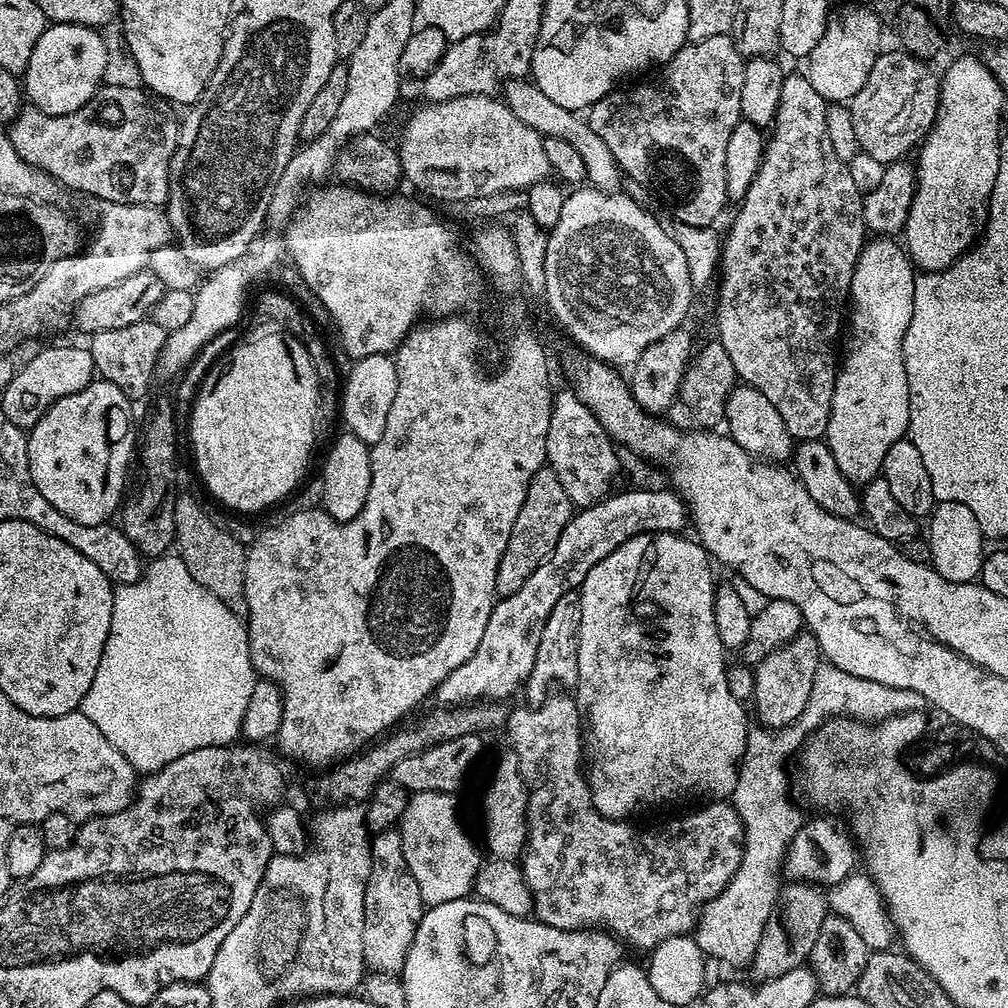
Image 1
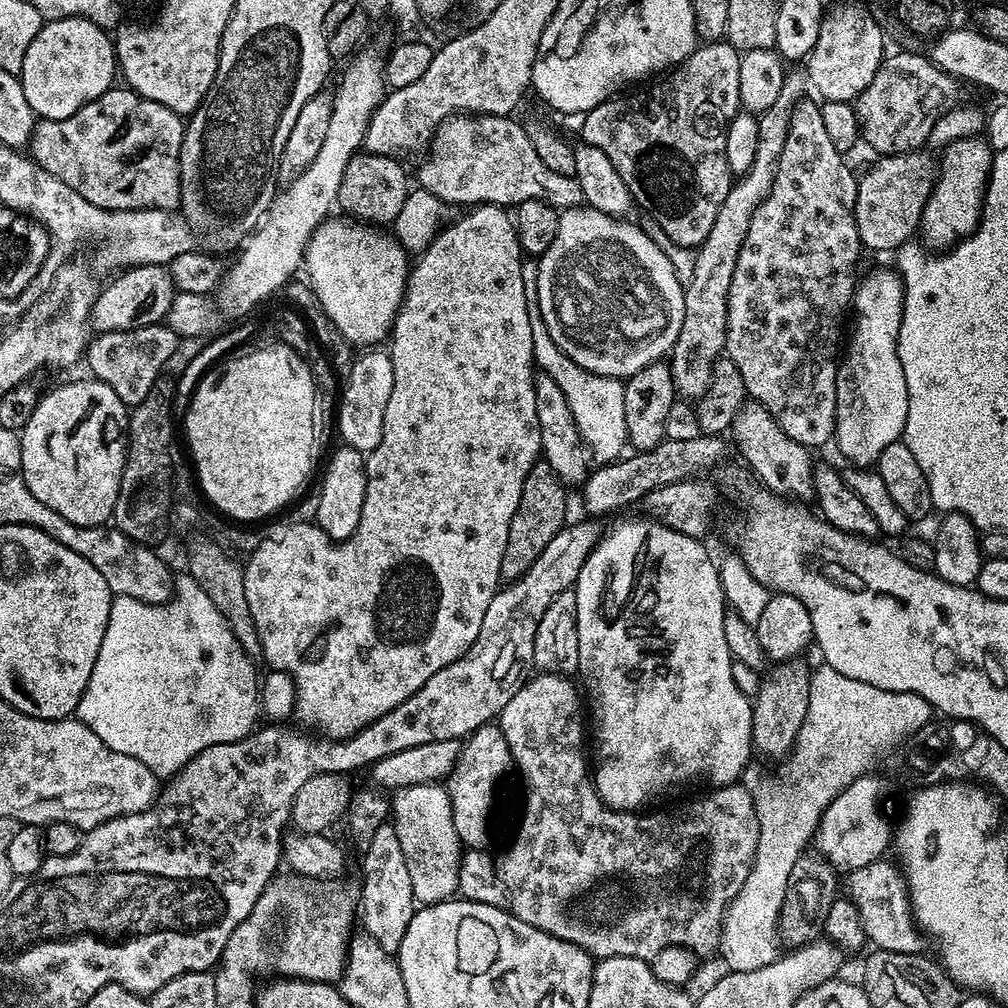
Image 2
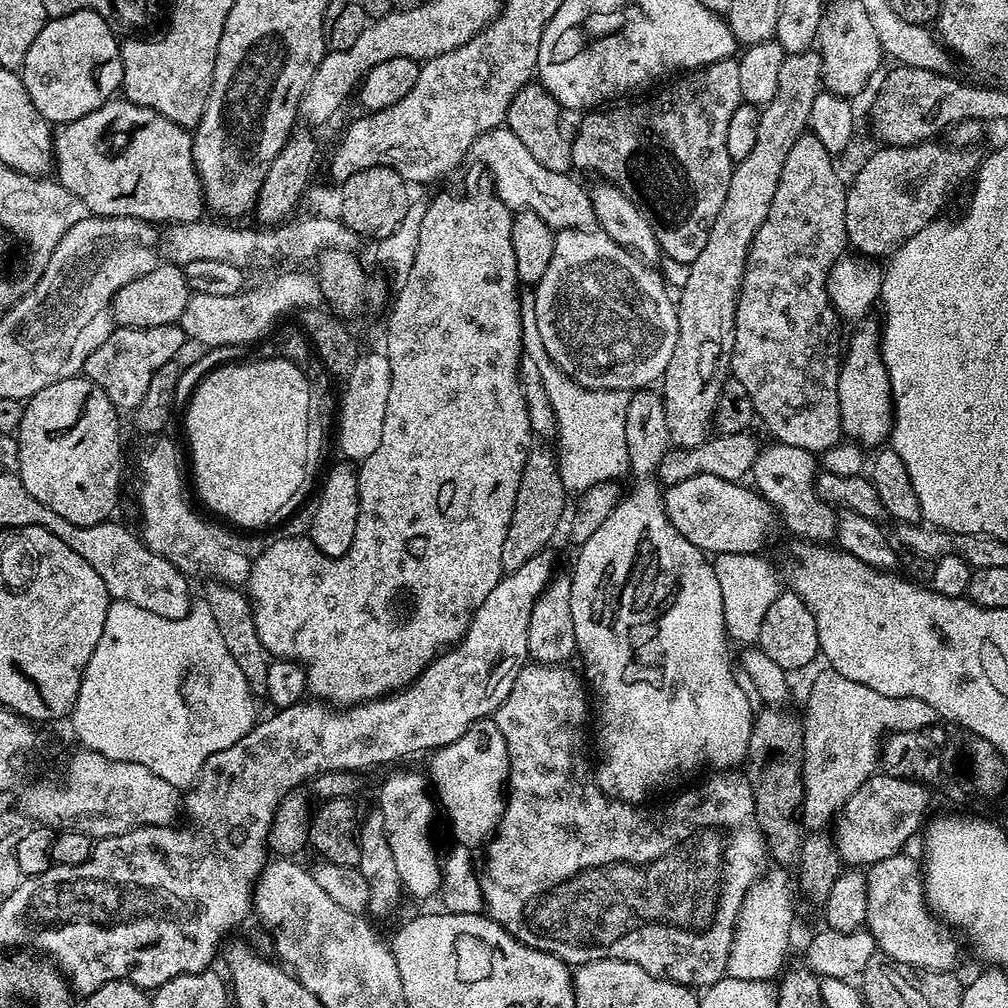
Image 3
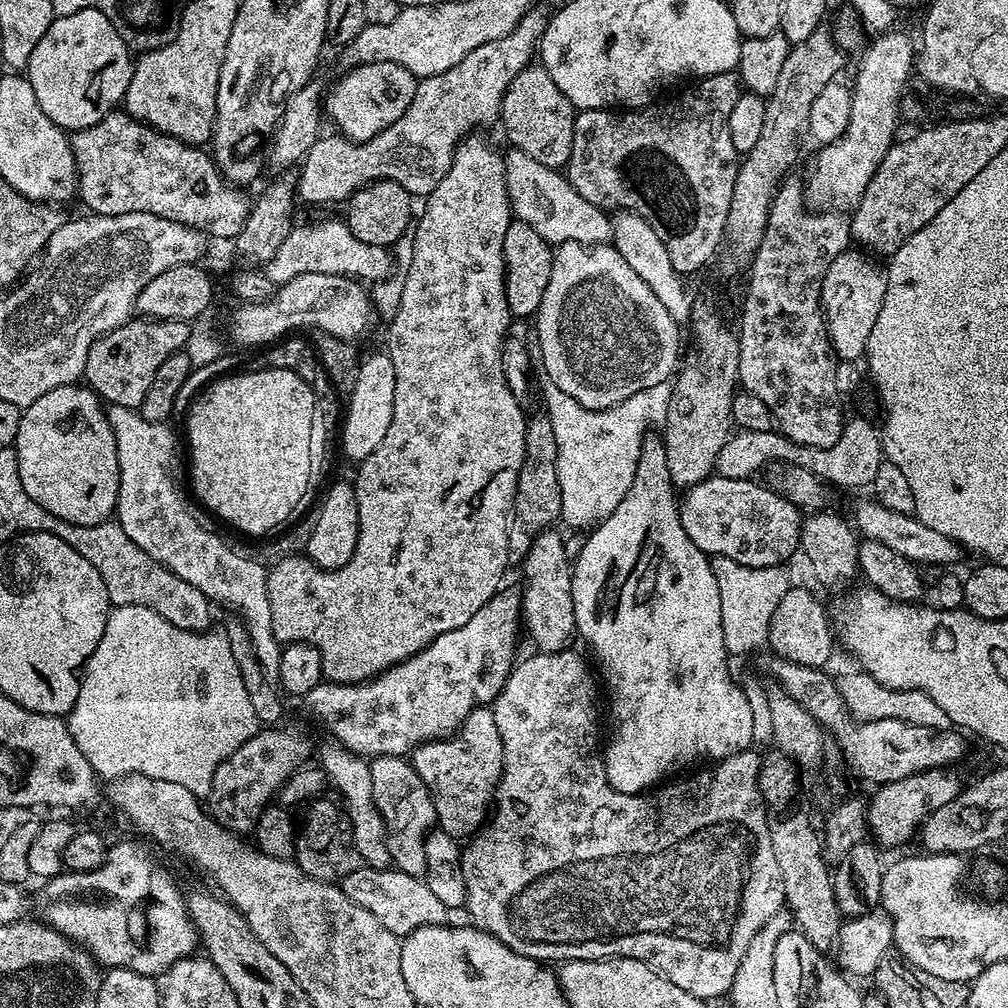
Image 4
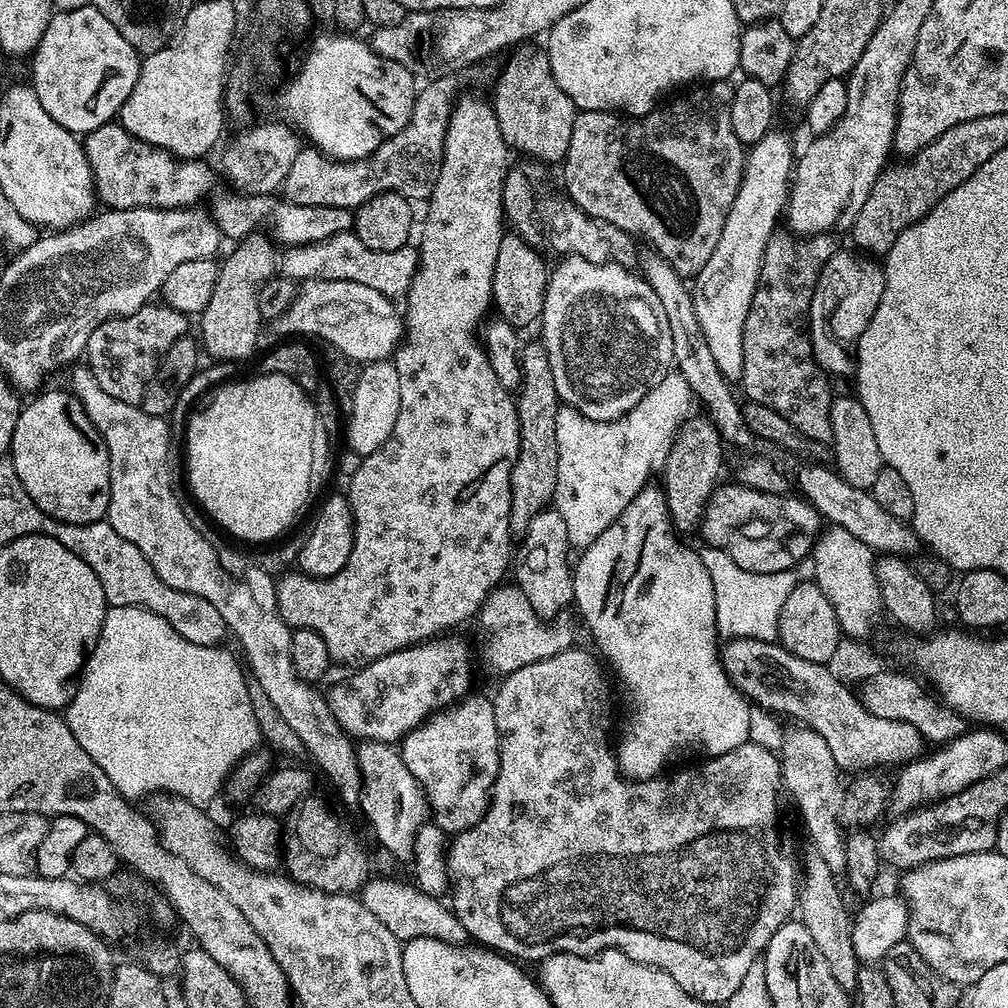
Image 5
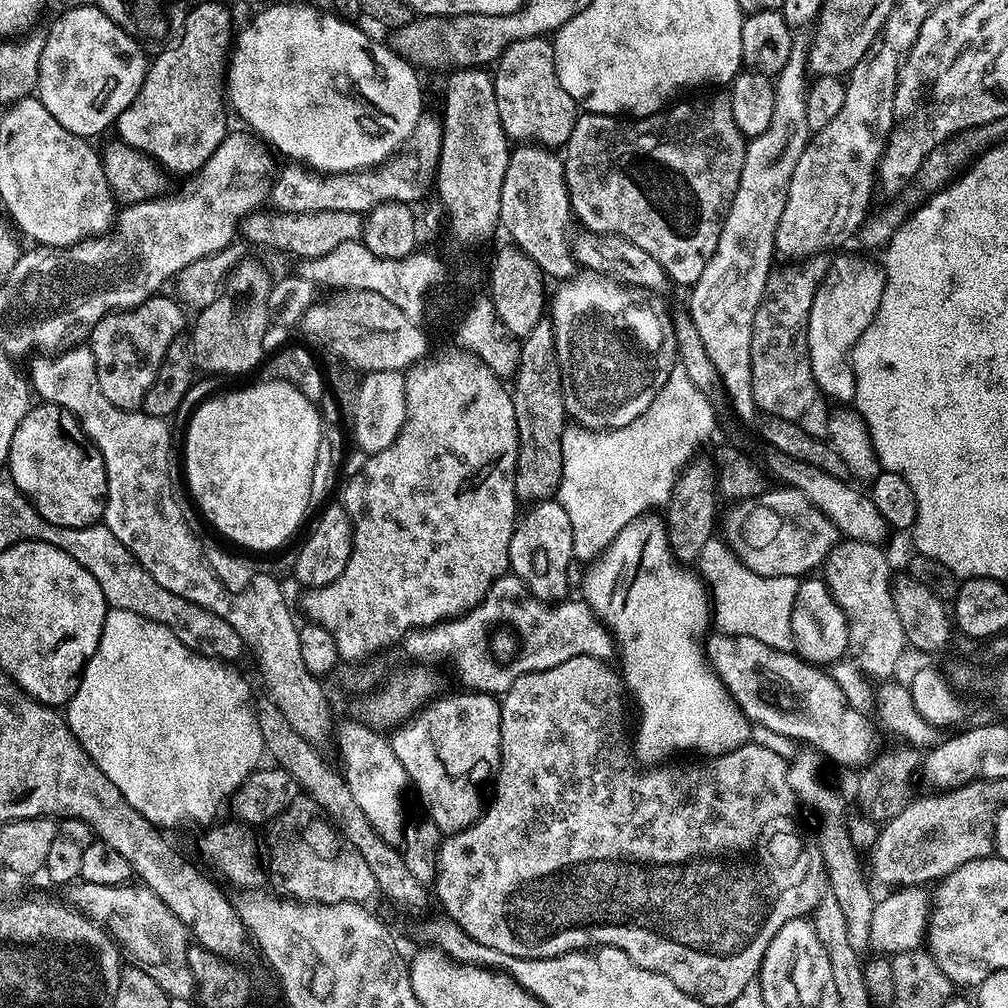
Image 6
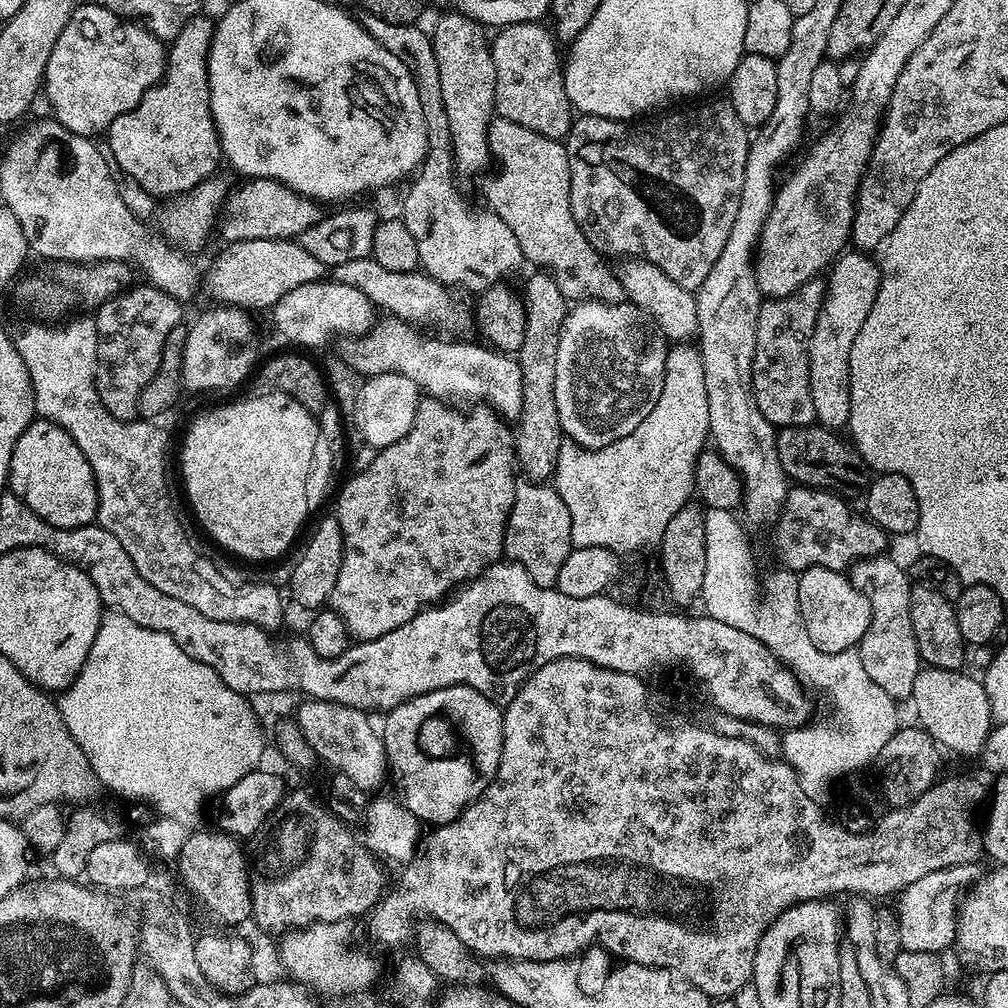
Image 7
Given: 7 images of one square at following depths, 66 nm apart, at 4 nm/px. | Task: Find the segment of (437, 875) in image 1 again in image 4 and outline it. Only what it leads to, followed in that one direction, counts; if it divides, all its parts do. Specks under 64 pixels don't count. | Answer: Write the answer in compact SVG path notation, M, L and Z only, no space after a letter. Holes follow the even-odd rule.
M373 757L369 768L374 802L384 819L391 863L399 871L411 876L423 877L426 870L424 837L428 835L434 824L433 817L430 815L426 786L422 782L422 778L418 778L417 772L405 757ZM396 800L400 800L400 804L396 804Z

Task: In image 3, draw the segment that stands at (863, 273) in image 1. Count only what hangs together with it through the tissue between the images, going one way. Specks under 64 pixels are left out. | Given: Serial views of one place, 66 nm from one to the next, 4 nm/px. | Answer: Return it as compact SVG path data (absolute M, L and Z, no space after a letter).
M861 323L852 341L847 341L838 378L838 406L842 418L842 432L849 441L860 446L880 446L891 437L894 403L892 386L880 353L881 325Z

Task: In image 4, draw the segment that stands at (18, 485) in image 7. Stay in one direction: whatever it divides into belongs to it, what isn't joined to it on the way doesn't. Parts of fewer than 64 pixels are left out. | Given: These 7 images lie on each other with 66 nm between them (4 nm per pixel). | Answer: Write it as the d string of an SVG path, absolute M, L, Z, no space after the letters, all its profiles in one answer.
M79 383L58 386L23 409L14 451L22 486L42 510L78 526L103 524L115 513L120 481L116 439L105 405L91 388Z

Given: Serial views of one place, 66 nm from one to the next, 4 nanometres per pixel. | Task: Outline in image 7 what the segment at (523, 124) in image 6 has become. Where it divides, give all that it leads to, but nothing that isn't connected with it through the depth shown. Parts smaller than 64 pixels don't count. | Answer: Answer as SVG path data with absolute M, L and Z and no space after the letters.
M540 22L531 24L508 24L495 33L491 41L492 57L496 63L496 100L494 112L501 120L509 120L518 126L526 126L526 130L534 130L551 140L567 137L572 126L574 109L564 89L562 58L556 54L558 42L551 31L544 29Z

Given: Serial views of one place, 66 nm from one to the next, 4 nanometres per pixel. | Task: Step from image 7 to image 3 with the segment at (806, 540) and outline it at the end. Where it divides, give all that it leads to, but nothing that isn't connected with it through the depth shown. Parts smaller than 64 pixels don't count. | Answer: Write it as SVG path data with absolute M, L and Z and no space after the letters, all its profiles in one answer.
M698 474L663 489L664 509L678 534L682 534L686 542L694 542L694 546L701 548L705 554L756 554L775 538L776 531L781 531L782 520L770 501L751 487L743 486L737 481L723 481L714 474Z

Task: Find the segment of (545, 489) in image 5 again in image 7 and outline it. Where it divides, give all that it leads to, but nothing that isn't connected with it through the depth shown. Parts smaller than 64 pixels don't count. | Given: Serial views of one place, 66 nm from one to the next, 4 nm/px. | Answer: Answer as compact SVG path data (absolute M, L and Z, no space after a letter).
M544 270L533 273L522 291L526 314L526 334L522 334L518 353L522 370L522 410L520 419L514 424L514 443L519 471L521 468L529 481L544 482L555 473L562 443L558 402L554 402L554 370L558 366L558 338L568 308L555 276Z

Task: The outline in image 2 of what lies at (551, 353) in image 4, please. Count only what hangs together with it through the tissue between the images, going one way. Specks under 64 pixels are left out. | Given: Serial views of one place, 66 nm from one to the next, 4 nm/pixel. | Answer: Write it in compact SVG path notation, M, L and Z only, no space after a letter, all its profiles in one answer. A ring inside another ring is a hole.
M587 206L561 211L558 234L554 234L554 242L550 242L550 246L538 260L538 306L542 310L542 318L546 322L546 330L550 334L550 338L554 340L565 355L569 356L578 367L584 368L587 372L594 373L595 376L627 378L629 376L639 375L644 368L648 368L654 363L663 361L665 357L671 353L672 348L676 344L676 339L678 338L678 330L682 330L685 285L682 283L682 280L676 277L676 268L668 261L667 254L664 253L642 229L632 226L634 225L631 223L615 220L613 216L607 216ZM596 280L616 280L616 284L596 284ZM576 304L584 304L584 312L592 312L592 320L588 320L588 324L592 324L592 328L604 328L604 336L616 336L616 348L612 348L612 352L572 352L572 308L576 308ZM560 316L568 316L568 320L564 320L564 332L568 332L568 336L556 336L556 320L560 320Z

